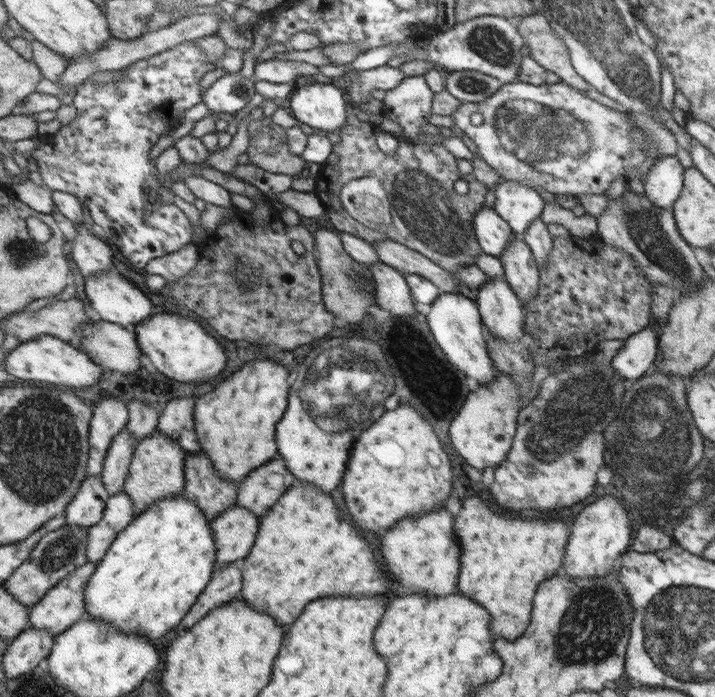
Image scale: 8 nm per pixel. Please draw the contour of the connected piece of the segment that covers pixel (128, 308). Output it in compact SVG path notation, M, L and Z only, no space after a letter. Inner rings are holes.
M115 269L84 280L91 306L100 314L102 321L137 326L154 314L152 301L134 282Z

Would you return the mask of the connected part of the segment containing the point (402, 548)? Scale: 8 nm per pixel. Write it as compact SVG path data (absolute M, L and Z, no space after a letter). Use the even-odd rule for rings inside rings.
M446 509L426 513L420 518L404 518L394 524L394 530L388 530L382 538L382 558L394 580L400 582L408 592L422 592L424 595L446 596L456 590L460 574L460 548L454 531L455 517Z

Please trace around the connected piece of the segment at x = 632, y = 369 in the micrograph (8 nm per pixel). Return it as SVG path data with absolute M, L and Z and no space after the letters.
M650 326L625 339L623 347L612 358L615 373L630 383L654 368L659 355L658 339L656 330Z

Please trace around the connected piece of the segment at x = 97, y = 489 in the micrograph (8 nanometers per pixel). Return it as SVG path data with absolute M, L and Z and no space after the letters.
M89 476L67 510L68 525L96 526L105 517L110 497L103 476Z

